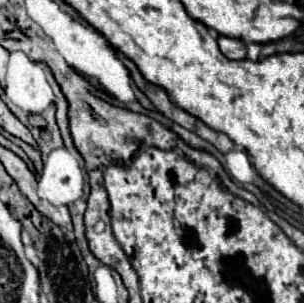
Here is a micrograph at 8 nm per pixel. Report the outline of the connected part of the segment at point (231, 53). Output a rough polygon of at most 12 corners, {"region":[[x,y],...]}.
{"region":[[219,37],[219,49],[227,59],[245,59],[241,39]]}

